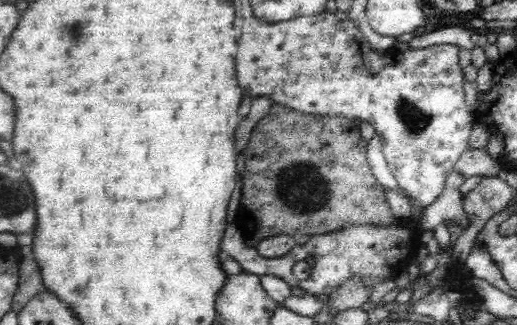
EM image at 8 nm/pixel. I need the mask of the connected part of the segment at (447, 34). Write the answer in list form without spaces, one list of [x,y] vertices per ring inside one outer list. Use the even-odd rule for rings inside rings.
[[[463,26],[436,27],[428,34],[414,36],[406,46],[409,50],[416,50],[432,45],[455,44],[472,51],[476,45],[471,41],[471,32],[472,29]]]

